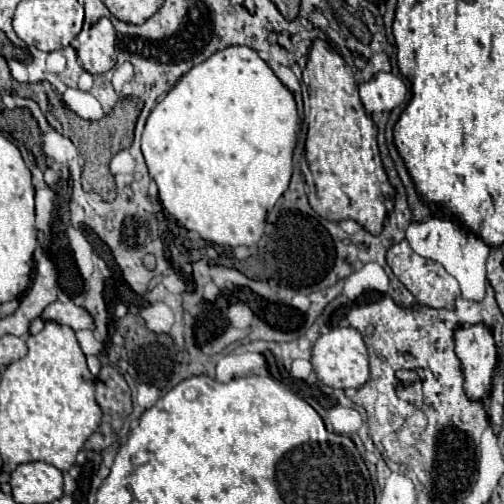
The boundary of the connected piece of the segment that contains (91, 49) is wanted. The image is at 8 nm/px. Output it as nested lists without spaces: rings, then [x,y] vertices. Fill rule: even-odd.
[[[102,17],[96,25],[90,27],[86,39],[76,51],[82,67],[92,75],[110,71],[116,63],[116,39],[117,33],[110,19]]]

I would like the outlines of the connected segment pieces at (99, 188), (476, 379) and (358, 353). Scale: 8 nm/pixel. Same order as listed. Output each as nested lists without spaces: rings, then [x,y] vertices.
[[[124,97],[122,101],[118,101],[118,105],[104,115],[100,121],[86,121],[82,117],[78,117],[76,113],[68,111],[66,113],[66,135],[72,139],[72,143],[80,149],[82,157],[84,157],[84,169],[82,169],[82,187],[86,191],[96,191],[104,201],[114,201],[116,197],[116,185],[114,185],[114,175],[108,169],[110,159],[120,151],[122,145],[122,137],[130,137],[130,129],[128,117],[138,117],[138,113],[142,111],[142,99],[138,97]]]
[[[486,325],[460,327],[456,331],[456,355],[464,371],[464,391],[472,401],[482,401],[492,389],[496,369],[496,345]]]
[[[334,327],[328,333],[320,335],[318,341],[314,343],[312,349],[312,365],[316,371],[316,377],[326,383],[328,387],[338,387],[338,389],[348,389],[348,387],[362,387],[370,379],[368,371],[368,351],[362,335],[354,331],[352,327]]]

